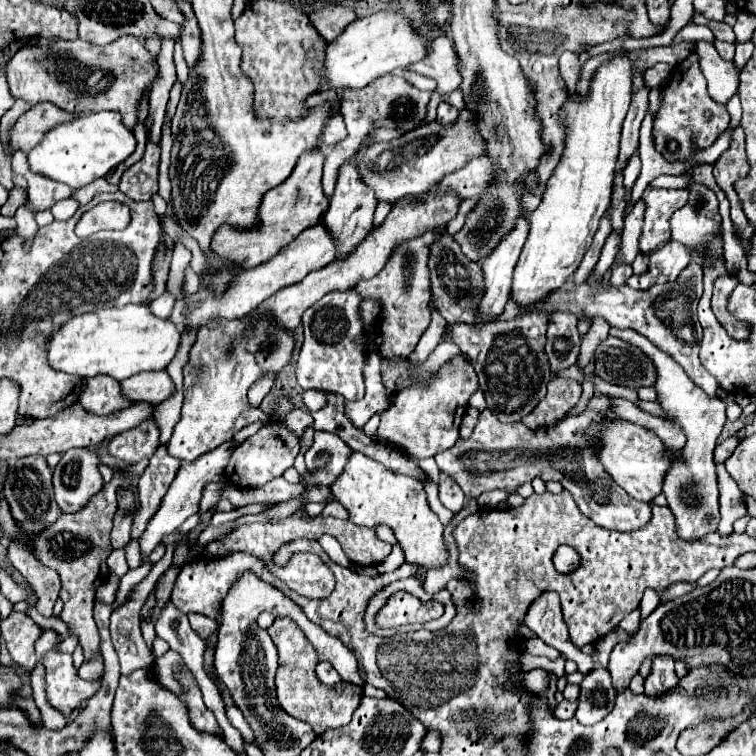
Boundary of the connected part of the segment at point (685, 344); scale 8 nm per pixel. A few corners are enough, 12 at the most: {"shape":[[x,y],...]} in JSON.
{"shape":[[702,268],[668,284],[574,286],[530,310],[604,318],[670,354],[710,398],[698,358]]}

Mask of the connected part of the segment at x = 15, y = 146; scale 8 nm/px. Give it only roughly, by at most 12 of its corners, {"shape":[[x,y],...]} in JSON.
{"shape":[[40,102],[18,118],[10,132],[12,152],[30,152],[46,130],[76,114]]}

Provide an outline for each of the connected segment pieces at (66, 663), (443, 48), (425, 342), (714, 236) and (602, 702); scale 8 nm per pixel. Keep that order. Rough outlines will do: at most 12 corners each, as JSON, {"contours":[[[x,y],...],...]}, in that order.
{"contours":[[[72,654],[44,656],[48,702],[70,714],[102,680],[82,680]],[[444,34],[408,70],[434,78],[448,96],[462,82],[454,42]],[[432,310],[432,322],[416,350],[408,356],[414,364],[426,362],[442,342],[446,320]],[[690,178],[674,240],[722,254],[716,194]],[[604,668],[580,684],[576,720],[596,724],[614,708],[616,690]]]}

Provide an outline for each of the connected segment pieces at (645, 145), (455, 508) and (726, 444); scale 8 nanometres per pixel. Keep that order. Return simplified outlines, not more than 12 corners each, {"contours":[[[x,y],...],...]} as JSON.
{"contours":[[[652,114],[640,128],[640,160],[632,200],[640,200],[648,182],[660,174],[678,176],[684,166],[666,162],[654,150]],[[444,476],[438,498],[454,514],[464,506],[464,494]],[[732,436],[716,446],[716,464],[724,464],[726,458],[738,446],[738,440]]]}

